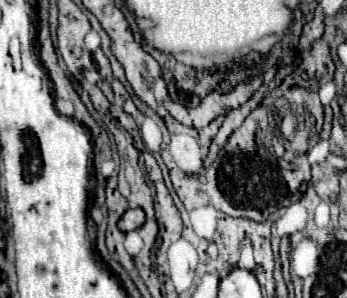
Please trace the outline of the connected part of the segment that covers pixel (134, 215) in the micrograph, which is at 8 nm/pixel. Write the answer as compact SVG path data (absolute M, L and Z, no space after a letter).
M127 209L127 211L123 213L123 217L119 219L117 227L119 227L123 233L127 233L127 231L139 229L143 223L145 223L145 213L143 213L143 209Z

